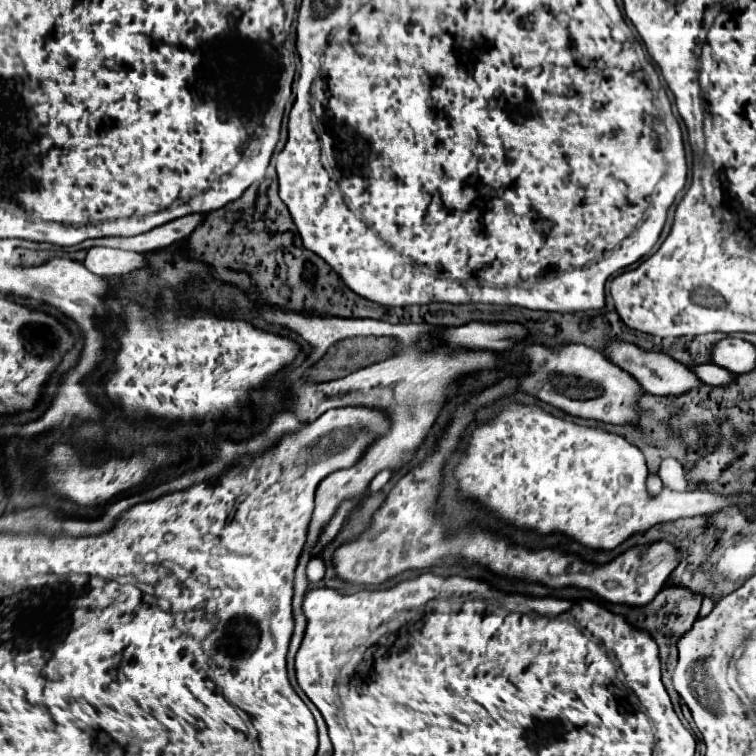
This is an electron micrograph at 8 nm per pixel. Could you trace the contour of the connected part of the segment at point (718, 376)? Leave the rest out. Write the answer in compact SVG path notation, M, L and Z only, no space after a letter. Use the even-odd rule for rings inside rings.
M701 363L701 365L695 365L695 367L689 367L699 379L701 383L709 383L709 385L725 385L727 379L733 375L729 371L721 371L717 365L713 363Z

